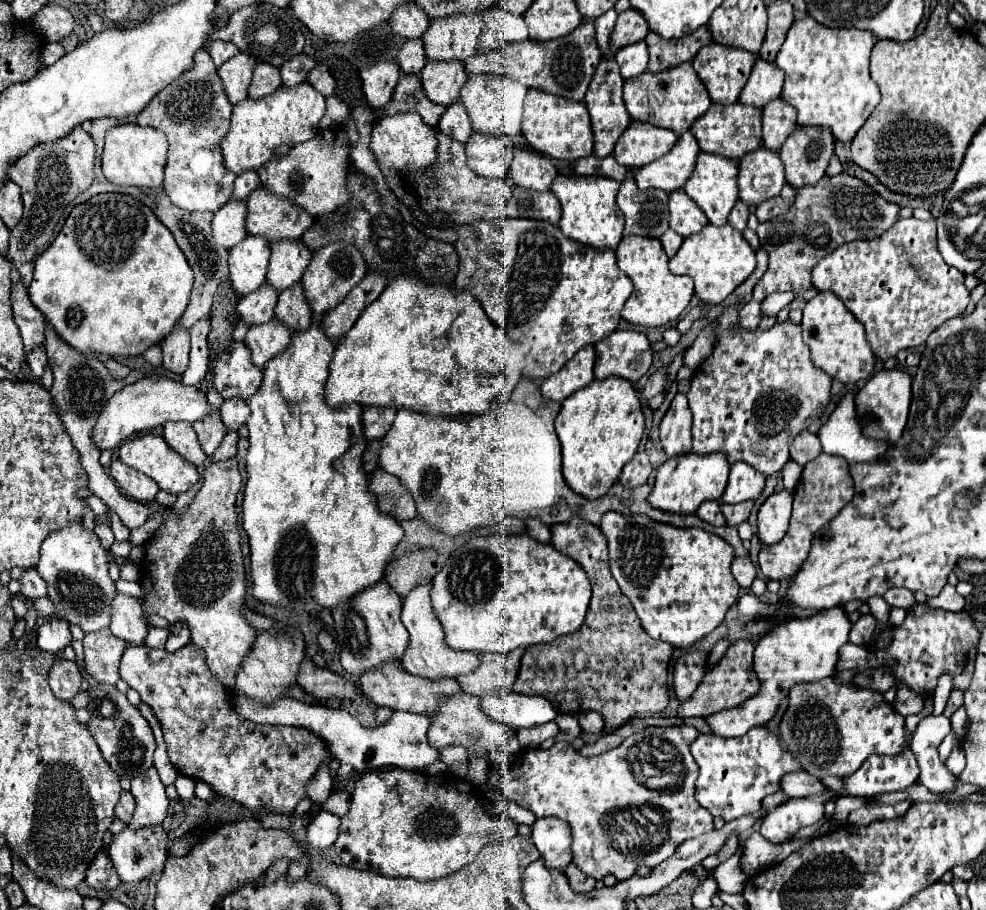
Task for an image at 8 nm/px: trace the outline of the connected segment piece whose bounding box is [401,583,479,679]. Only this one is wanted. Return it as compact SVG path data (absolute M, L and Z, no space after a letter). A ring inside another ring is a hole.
M417 585L409 597L403 599L403 611L401 621L409 631L409 645L401 659L401 665L411 675L427 677L427 679L439 679L439 677L459 677L465 673L471 673L479 667L479 655L477 653L461 653L455 649L449 649L445 645L445 631L441 629L441 623L437 621L437 615L433 613L431 599L429 599L431 585Z

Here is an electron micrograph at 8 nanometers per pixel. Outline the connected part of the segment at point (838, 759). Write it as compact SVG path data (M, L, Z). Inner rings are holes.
M827 677L815 683L797 683L795 689L789 691L789 707L779 725L779 739L789 749L789 753L793 753L797 761L801 761L807 773L819 779L825 775L845 777L855 773L861 767L861 763L873 753L899 753L905 743L903 725L905 719L891 707L891 703L883 699L881 693L873 693L873 689L861 689L853 683L841 683L835 677Z

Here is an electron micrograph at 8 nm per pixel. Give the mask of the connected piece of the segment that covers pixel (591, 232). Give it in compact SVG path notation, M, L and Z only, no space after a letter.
M559 175L557 181L553 181L551 191L561 201L563 213L559 227L561 231L585 245L605 249L615 249L623 237L625 217L621 217L621 211L617 209L615 195L619 191L619 181L609 177L581 177L581 175Z

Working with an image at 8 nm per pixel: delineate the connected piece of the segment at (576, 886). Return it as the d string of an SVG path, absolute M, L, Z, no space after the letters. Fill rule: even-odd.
M567 865L565 867L565 875L569 879L569 885L573 891L577 893L589 893L595 889L595 879L589 877L587 873L581 873L581 869L577 869L577 865Z

